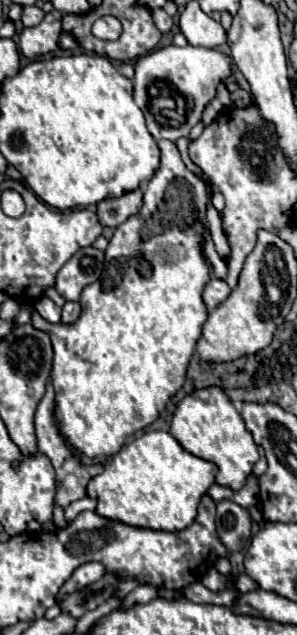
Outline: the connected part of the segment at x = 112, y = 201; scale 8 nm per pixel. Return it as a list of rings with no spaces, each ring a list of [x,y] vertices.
[[[136,188],[118,198],[106,198],[98,202],[98,220],[102,226],[116,228],[132,214],[138,214],[140,206],[142,206],[142,190]]]

